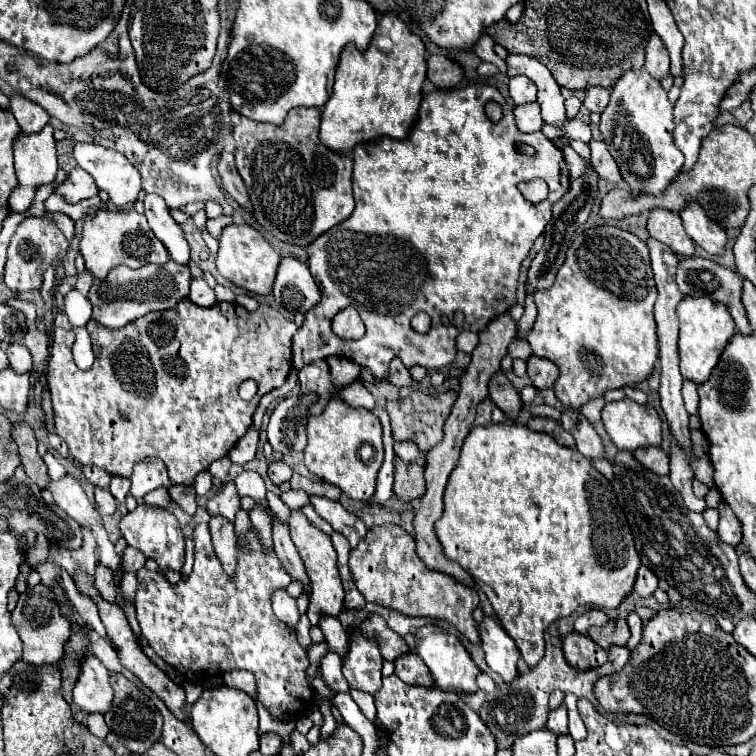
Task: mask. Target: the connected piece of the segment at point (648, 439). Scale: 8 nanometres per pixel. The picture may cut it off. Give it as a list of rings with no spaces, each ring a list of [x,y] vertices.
[[[630,398],[606,402],[602,422],[610,440],[620,450],[660,446],[662,442],[662,422],[650,404],[636,404]]]

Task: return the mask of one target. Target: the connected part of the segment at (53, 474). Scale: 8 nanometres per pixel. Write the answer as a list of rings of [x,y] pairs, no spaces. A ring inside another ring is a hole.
[[[46,452],[44,462],[46,462],[46,466],[48,466],[48,474],[50,474],[50,478],[52,478],[52,480],[62,478],[62,476],[66,474],[66,468],[64,468],[56,458],[54,458],[54,454],[52,454],[52,452]]]

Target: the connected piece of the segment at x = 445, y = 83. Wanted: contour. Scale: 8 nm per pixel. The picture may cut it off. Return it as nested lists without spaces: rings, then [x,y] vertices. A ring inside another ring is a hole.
[[[442,54],[428,56],[428,80],[436,84],[440,90],[450,90],[458,86],[464,78],[464,70],[458,62]]]

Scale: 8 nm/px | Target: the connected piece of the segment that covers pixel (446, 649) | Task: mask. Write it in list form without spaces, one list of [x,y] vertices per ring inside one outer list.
[[[428,624],[416,630],[416,650],[414,650],[424,664],[430,668],[432,676],[436,678],[436,686],[446,692],[456,692],[456,694],[472,694],[478,690],[476,686],[476,676],[478,676],[478,666],[470,658],[468,650],[462,646],[462,642],[454,636],[438,628],[436,624]]]

